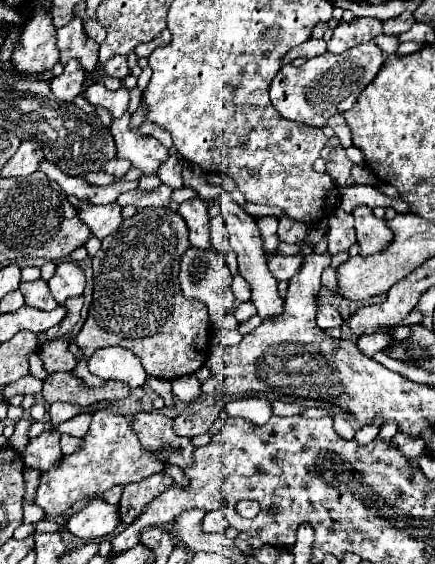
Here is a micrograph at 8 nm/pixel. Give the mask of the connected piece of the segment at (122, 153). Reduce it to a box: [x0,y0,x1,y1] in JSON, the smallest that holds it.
[111,113,169,175]

